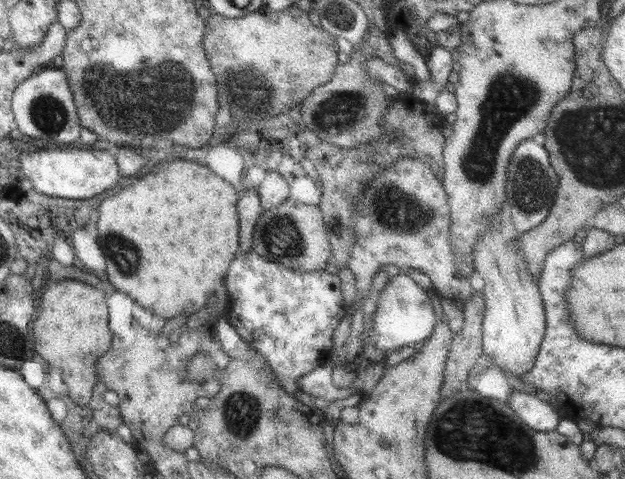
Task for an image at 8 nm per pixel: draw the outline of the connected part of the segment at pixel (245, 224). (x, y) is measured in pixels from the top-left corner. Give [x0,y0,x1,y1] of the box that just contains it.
[236,188,263,252]

